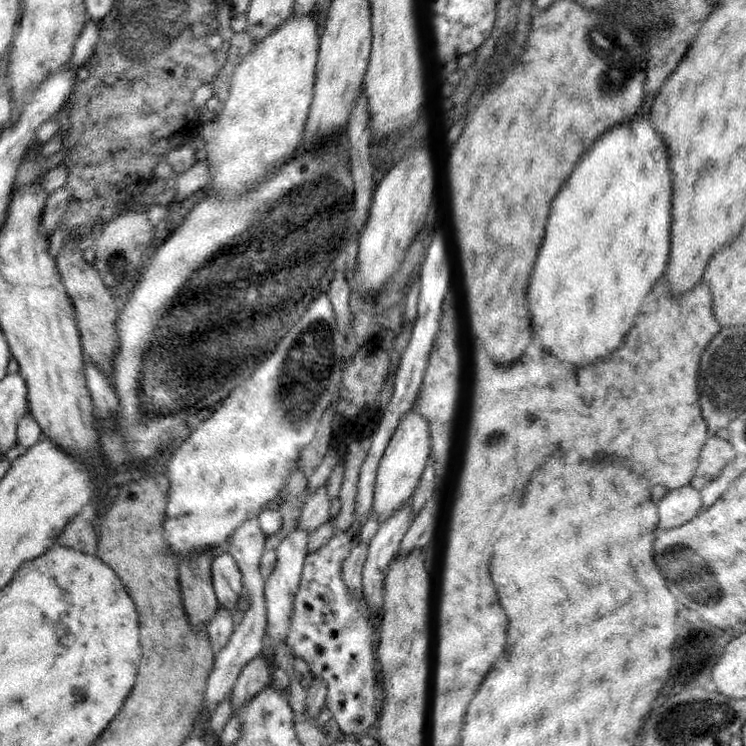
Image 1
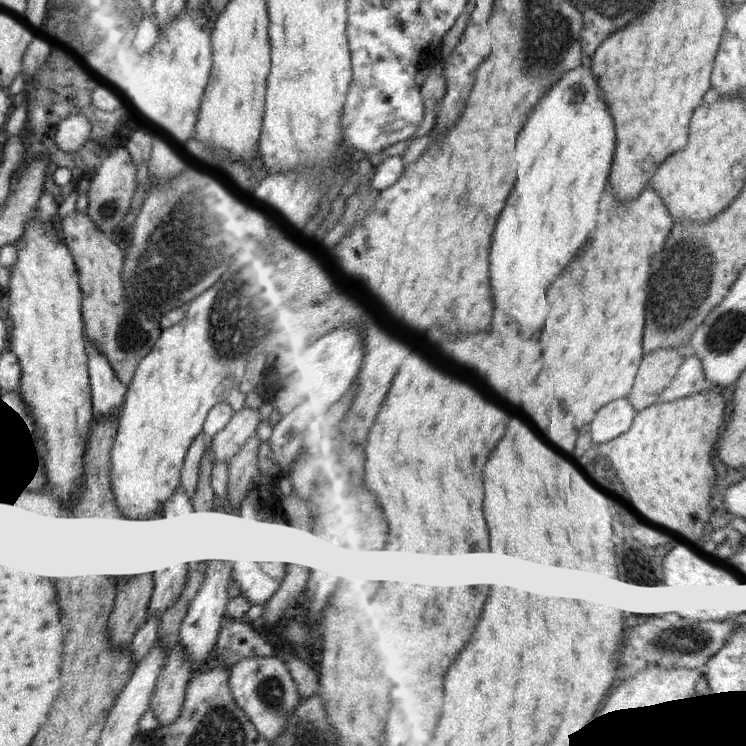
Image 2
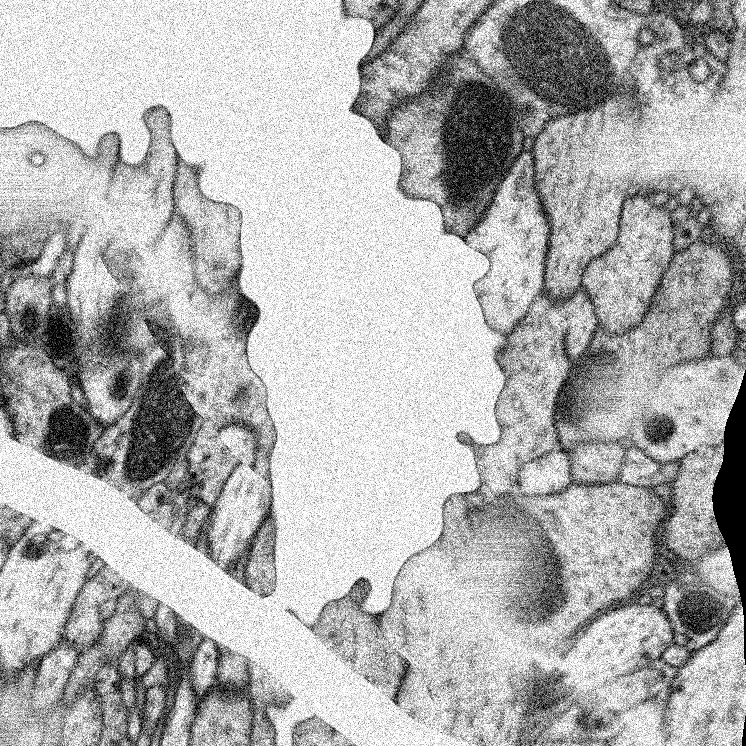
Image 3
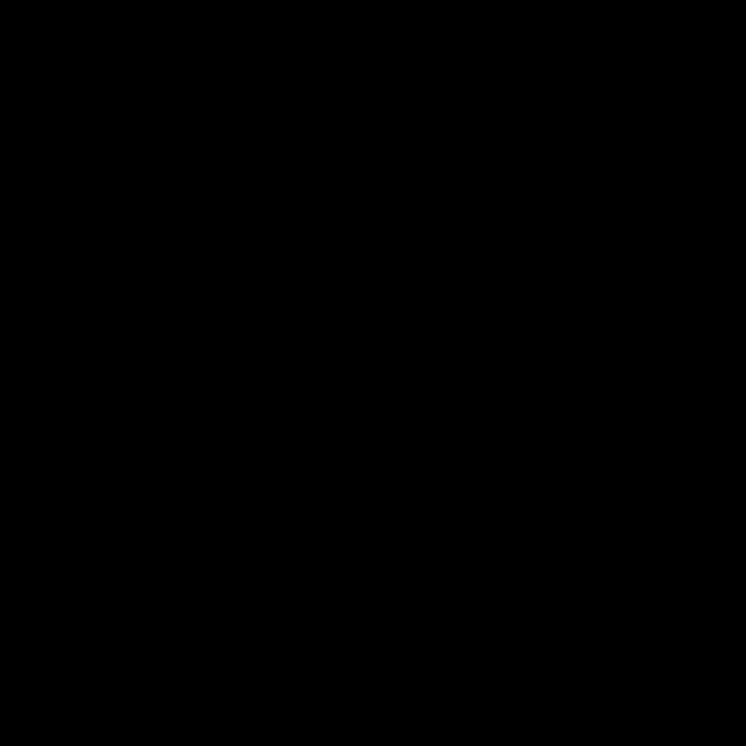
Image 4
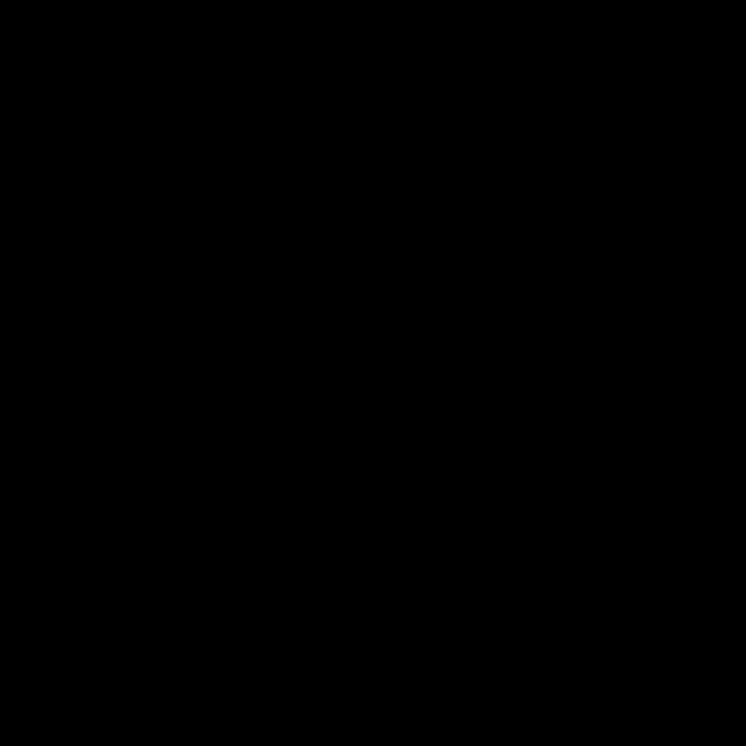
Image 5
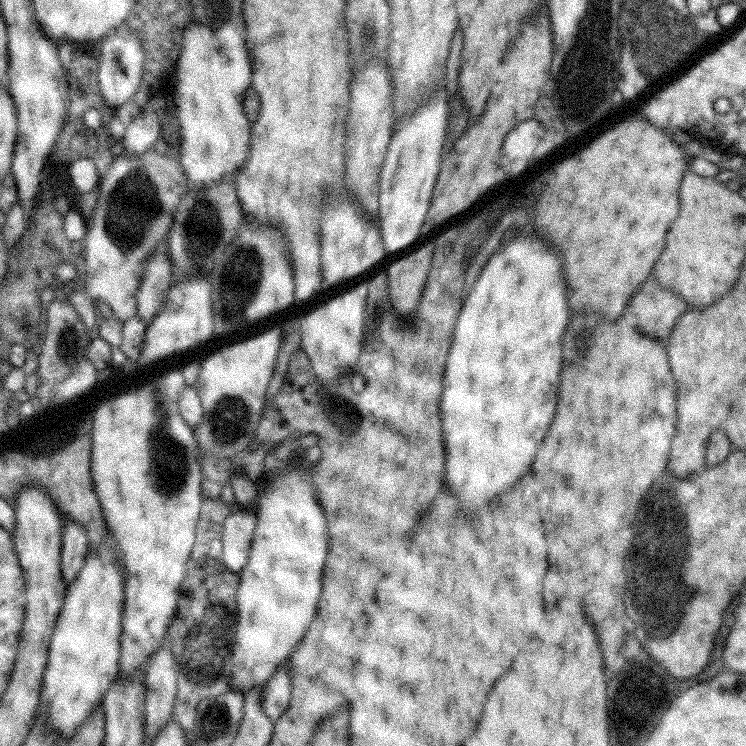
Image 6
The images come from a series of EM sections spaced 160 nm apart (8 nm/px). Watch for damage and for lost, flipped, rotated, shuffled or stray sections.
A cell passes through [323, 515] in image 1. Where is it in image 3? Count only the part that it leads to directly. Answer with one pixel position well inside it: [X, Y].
[111, 583]

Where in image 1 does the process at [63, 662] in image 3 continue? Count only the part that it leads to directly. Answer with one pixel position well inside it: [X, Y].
[227, 579]

